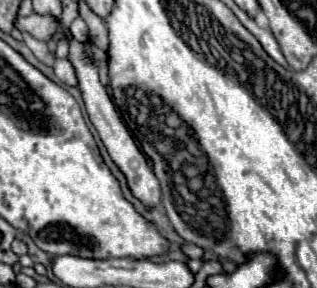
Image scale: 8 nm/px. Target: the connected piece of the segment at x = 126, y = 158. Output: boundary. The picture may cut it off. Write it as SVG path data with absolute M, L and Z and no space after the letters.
M72 40L72 42L70 42L70 56L68 56L68 58L70 58L70 62L72 62L74 68L76 68L76 74L78 74L78 88L80 88L80 92L82 92L88 118L90 118L90 122L94 124L94 128L98 130L98 136L100 136L100 140L104 142L104 146L106 146L106 150L108 150L112 162L114 162L114 164L120 168L120 172L126 176L126 184L128 184L132 196L138 198L146 210L156 208L156 206L160 204L160 182L158 182L158 178L154 176L154 172L152 172L152 168L150 168L150 164L148 164L148 160L146 160L146 156L138 150L134 138L130 136L126 124L122 122L122 118L120 118L120 114L118 114L114 102L110 100L106 88L100 84L100 80L98 80L98 70L96 70L96 66L94 66L94 62L90 60L90 56L88 56L84 44Z

